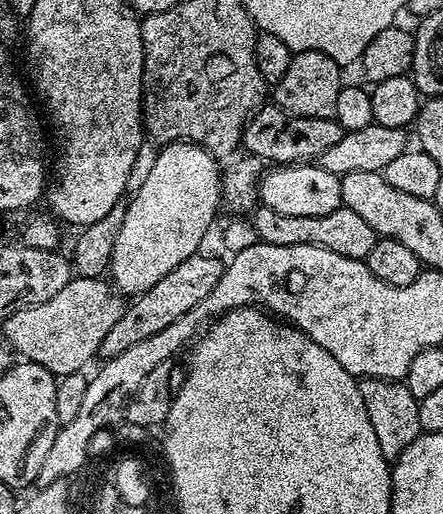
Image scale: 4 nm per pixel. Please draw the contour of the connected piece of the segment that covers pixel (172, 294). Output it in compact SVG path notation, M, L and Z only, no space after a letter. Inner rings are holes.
M198 252L183 260L183 264L179 264L179 268L171 268L171 272L167 272L167 276L159 280L159 284L154 284L152 288L147 288L147 292L136 295L126 305L118 322L111 324L111 332L103 336L103 344L99 351L102 359L108 360L119 356L119 352L127 352L127 348L139 344L139 340L147 340L147 336L155 336L155 332L163 332L167 324L175 324L179 316L191 312L195 304L199 304L208 296L211 288L219 284L219 276L223 276L226 263L205 253Z

